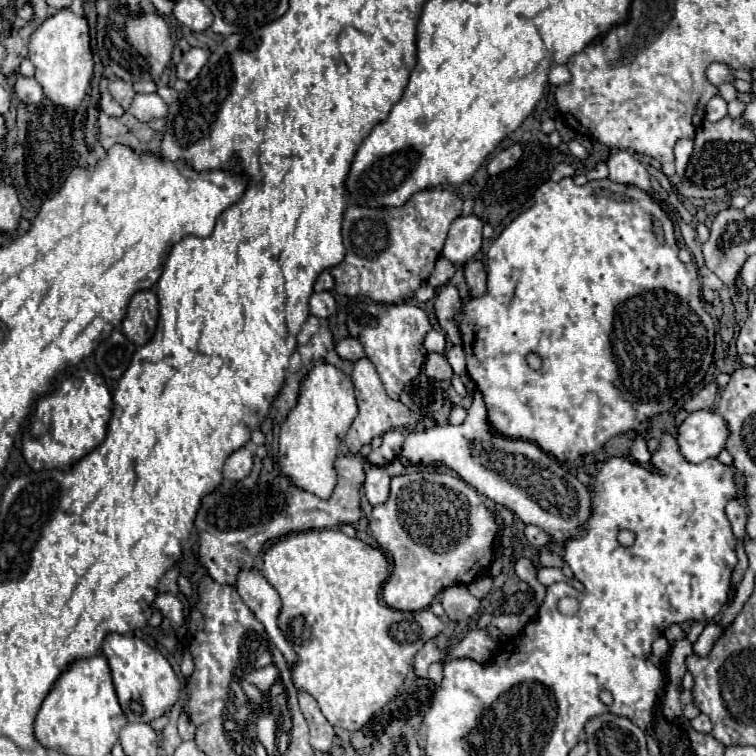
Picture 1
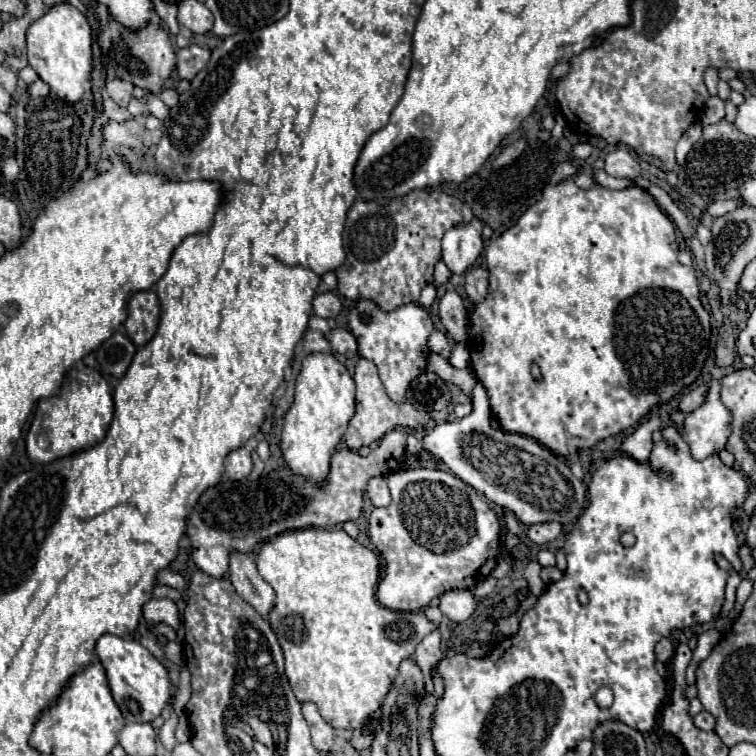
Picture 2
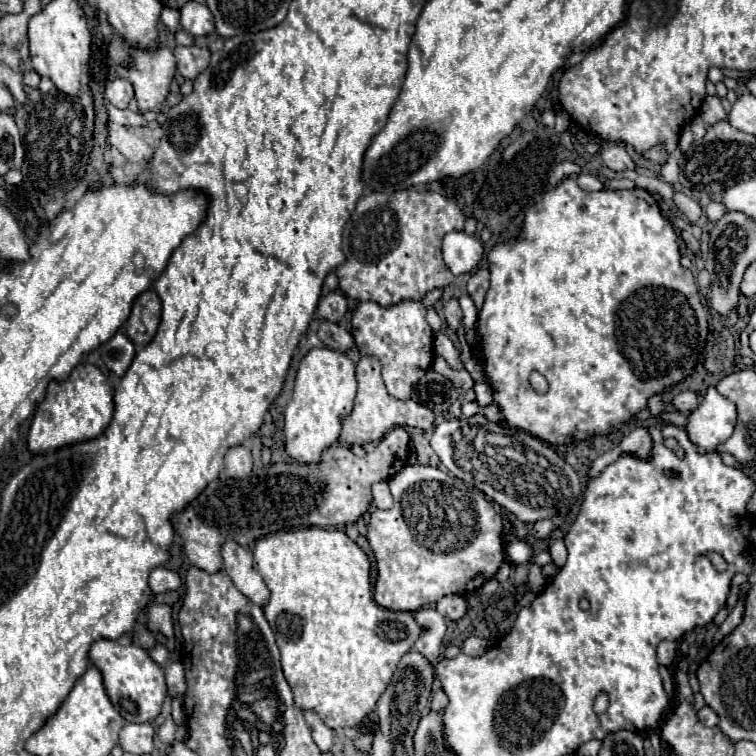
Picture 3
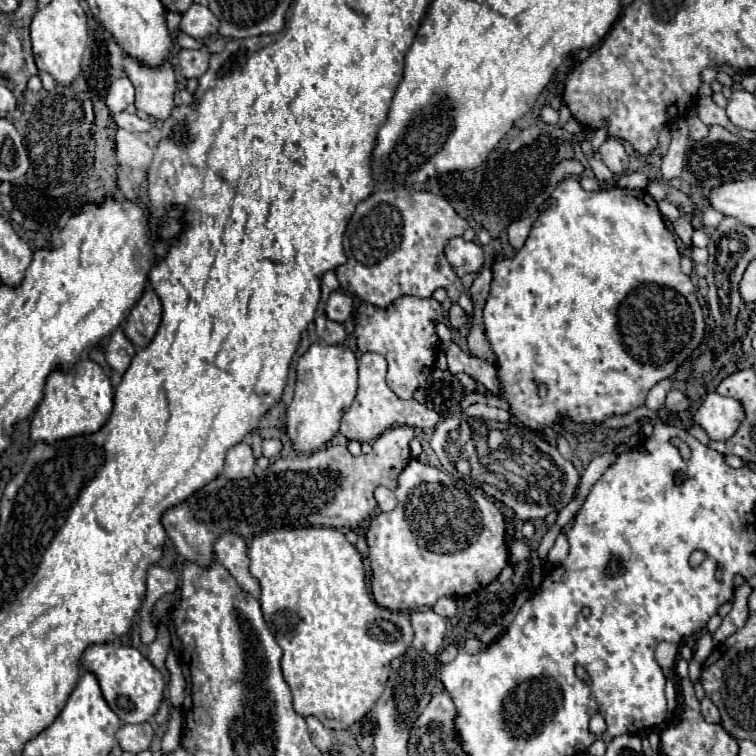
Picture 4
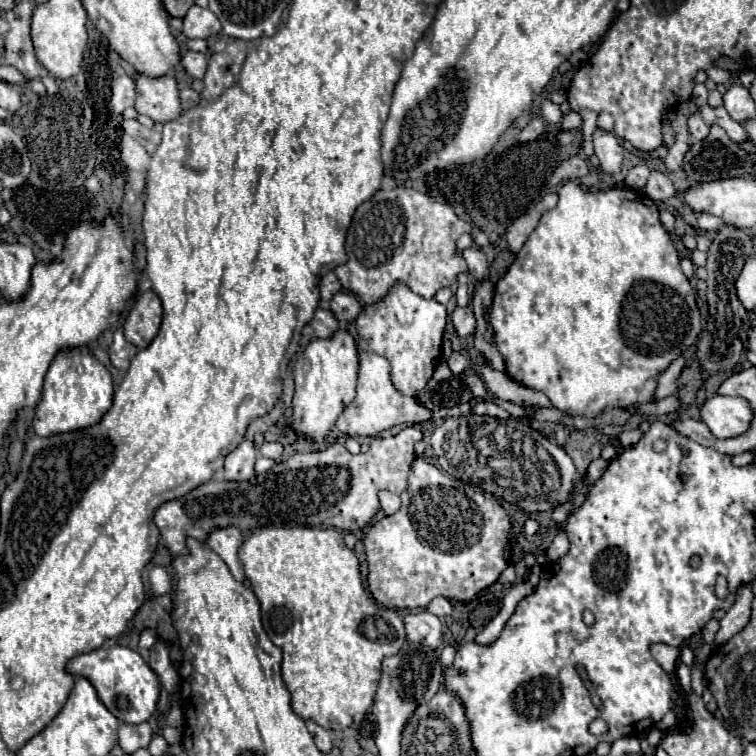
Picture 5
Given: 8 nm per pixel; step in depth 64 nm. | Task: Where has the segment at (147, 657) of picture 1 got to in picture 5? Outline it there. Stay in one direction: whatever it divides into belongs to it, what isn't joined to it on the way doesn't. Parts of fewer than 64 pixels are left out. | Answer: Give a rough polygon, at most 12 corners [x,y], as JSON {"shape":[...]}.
{"shape":[[130,648],[68,662],[120,722],[146,722],[160,678]]}

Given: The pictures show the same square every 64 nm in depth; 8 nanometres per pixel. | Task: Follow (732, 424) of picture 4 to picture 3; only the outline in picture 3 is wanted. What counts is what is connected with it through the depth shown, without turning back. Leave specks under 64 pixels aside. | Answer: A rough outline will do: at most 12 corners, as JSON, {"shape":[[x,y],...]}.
{"shape":[[708,388],[688,416],[696,448],[716,450],[734,432],[736,406]]}

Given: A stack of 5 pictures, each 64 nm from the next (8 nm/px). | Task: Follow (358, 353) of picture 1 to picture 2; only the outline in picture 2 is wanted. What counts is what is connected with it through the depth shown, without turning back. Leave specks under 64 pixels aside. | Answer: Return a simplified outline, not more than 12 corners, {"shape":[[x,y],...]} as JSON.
{"shape":[[342,328],[328,332],[332,350],[344,358],[358,356],[358,342]]}

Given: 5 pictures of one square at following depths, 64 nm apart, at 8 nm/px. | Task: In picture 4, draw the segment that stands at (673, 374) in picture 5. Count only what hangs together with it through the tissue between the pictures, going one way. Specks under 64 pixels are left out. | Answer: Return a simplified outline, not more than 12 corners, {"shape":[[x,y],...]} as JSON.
{"shape":[[672,378],[662,380],[648,392],[646,406],[653,411],[664,406]]}

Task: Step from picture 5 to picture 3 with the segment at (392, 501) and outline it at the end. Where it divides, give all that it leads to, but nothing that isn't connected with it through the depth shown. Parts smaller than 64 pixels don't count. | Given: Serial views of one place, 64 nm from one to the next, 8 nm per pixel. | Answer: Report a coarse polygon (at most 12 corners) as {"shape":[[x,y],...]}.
{"shape":[[386,482],[372,486],[372,498],[378,508],[392,506],[392,494]]}

